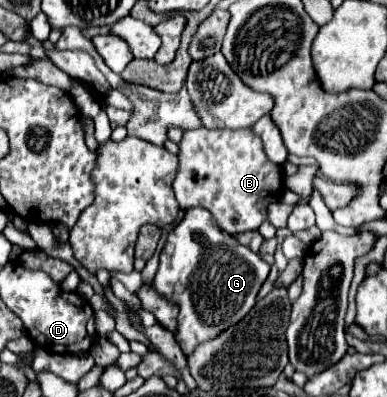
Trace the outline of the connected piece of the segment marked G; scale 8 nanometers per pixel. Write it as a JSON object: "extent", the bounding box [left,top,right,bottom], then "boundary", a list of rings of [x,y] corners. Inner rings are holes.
{"extent":[153,207,269,355],"boundary":[[[193,207],[185,211],[183,221],[167,237],[157,275],[153,279],[153,289],[161,297],[177,303],[179,317],[173,335],[181,351],[191,355],[197,345],[205,343],[205,339],[215,339],[221,331],[239,323],[251,311],[267,275],[269,265],[259,253],[237,243],[233,235],[225,235],[209,211]],[[175,285],[185,285],[185,289],[177,293]]]}

